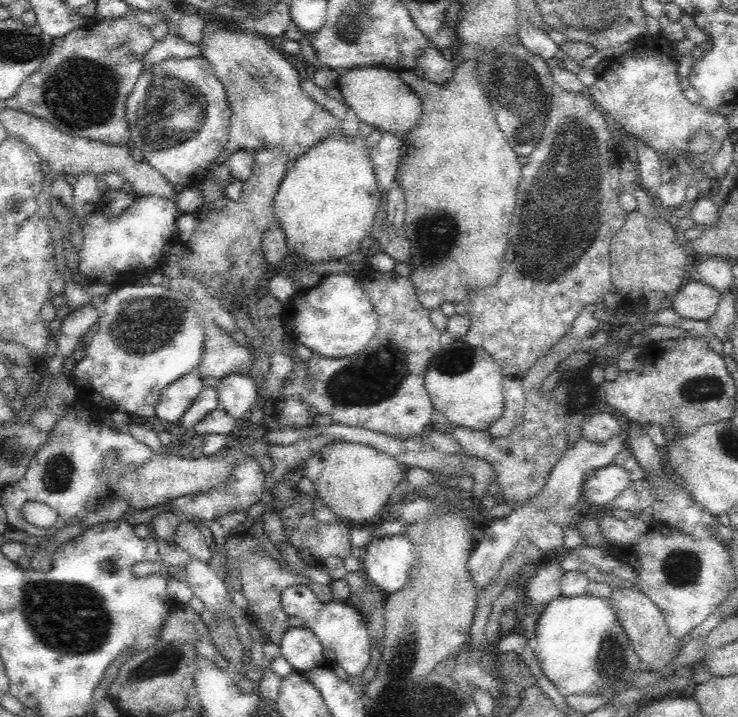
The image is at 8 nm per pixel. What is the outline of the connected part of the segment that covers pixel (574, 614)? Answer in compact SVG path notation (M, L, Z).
M584 595L570 598L560 596L552 600L538 618L536 639L536 659L544 675L564 696L598 693L616 696L628 688L639 686L637 676L645 666L632 648L609 599Z

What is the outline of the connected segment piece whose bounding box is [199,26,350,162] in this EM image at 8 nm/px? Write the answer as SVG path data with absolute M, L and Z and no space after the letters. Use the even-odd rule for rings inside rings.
M216 27L204 32L204 38L199 44L201 56L204 57L216 78L224 85L227 101L231 109L229 138L226 142L223 156L229 158L238 150L274 150L280 148L295 162L302 154L312 150L312 146L318 146L318 142L324 142L332 136L350 138L348 131L342 128L342 121L336 114L325 110L301 87L302 79L292 62L286 60L286 54L274 46L274 42L268 42L260 38L256 32L250 30L232 30L231 28Z

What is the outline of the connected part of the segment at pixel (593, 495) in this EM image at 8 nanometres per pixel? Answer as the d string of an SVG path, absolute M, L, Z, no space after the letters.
M614 463L595 470L584 480L582 499L590 505L610 507L612 500L629 485L630 473Z

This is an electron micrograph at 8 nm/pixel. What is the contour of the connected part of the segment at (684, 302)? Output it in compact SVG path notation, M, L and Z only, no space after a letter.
M689 281L679 288L671 307L682 318L708 320L720 300L718 290L700 281Z

